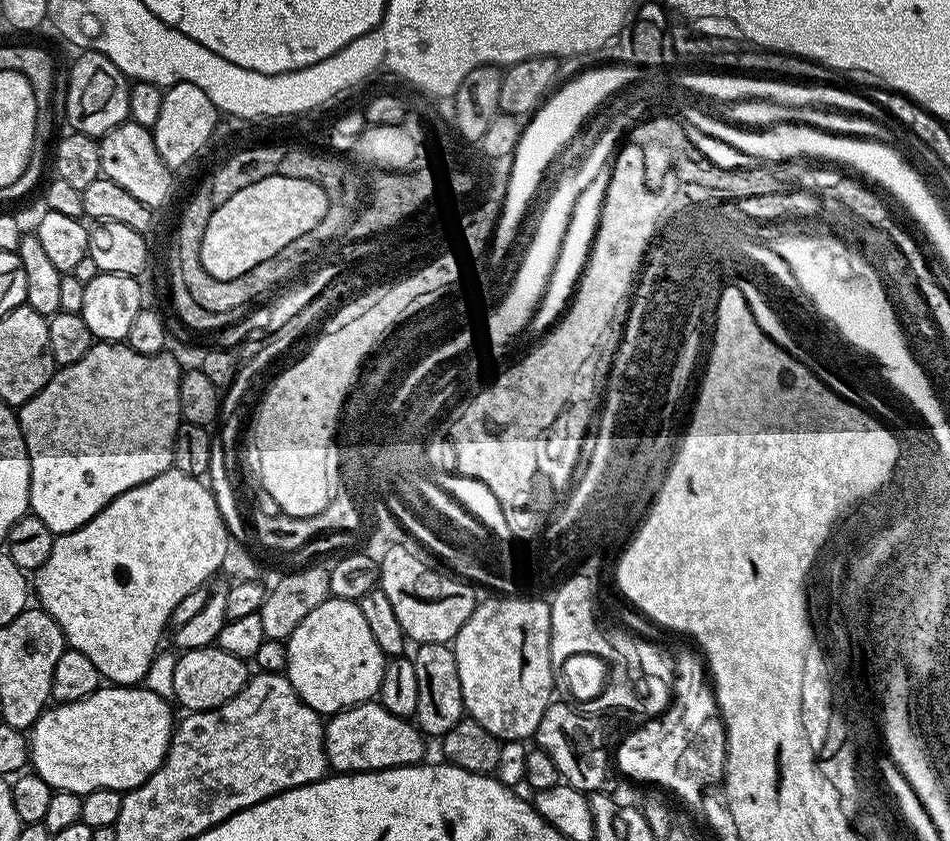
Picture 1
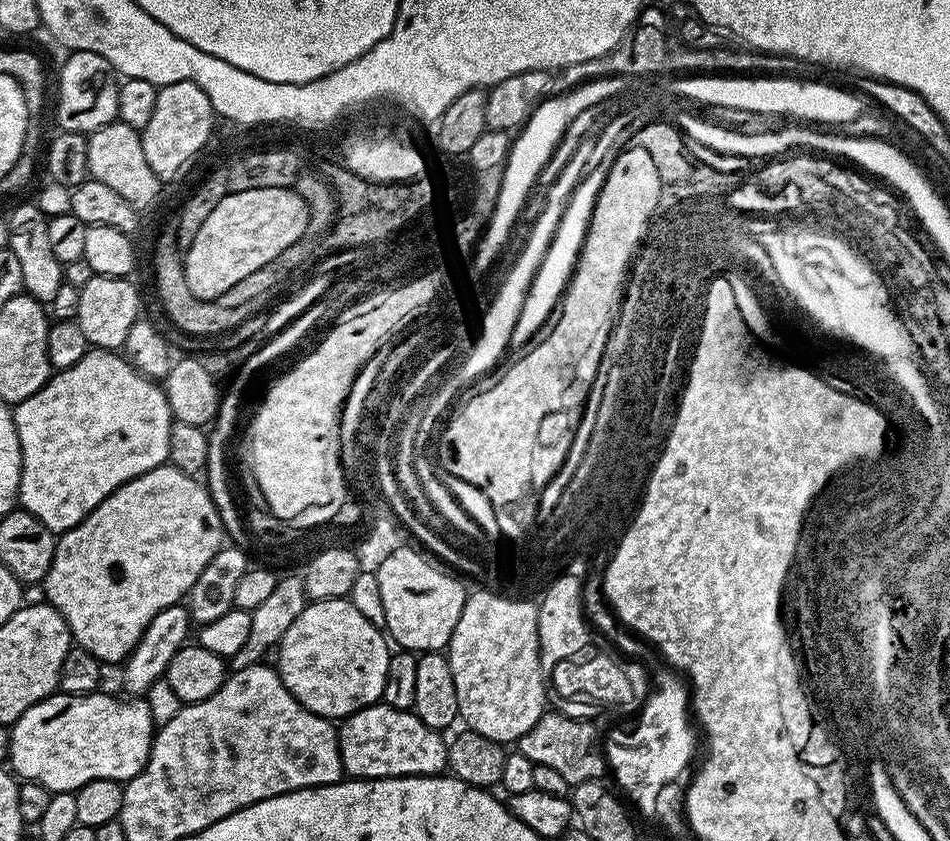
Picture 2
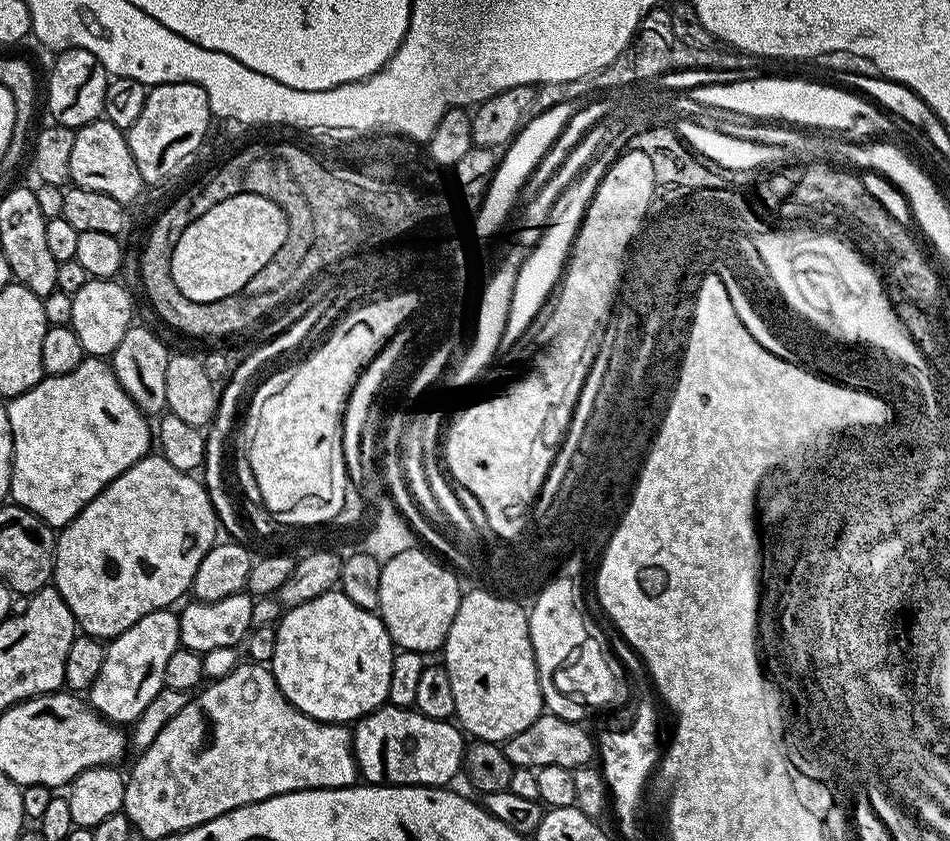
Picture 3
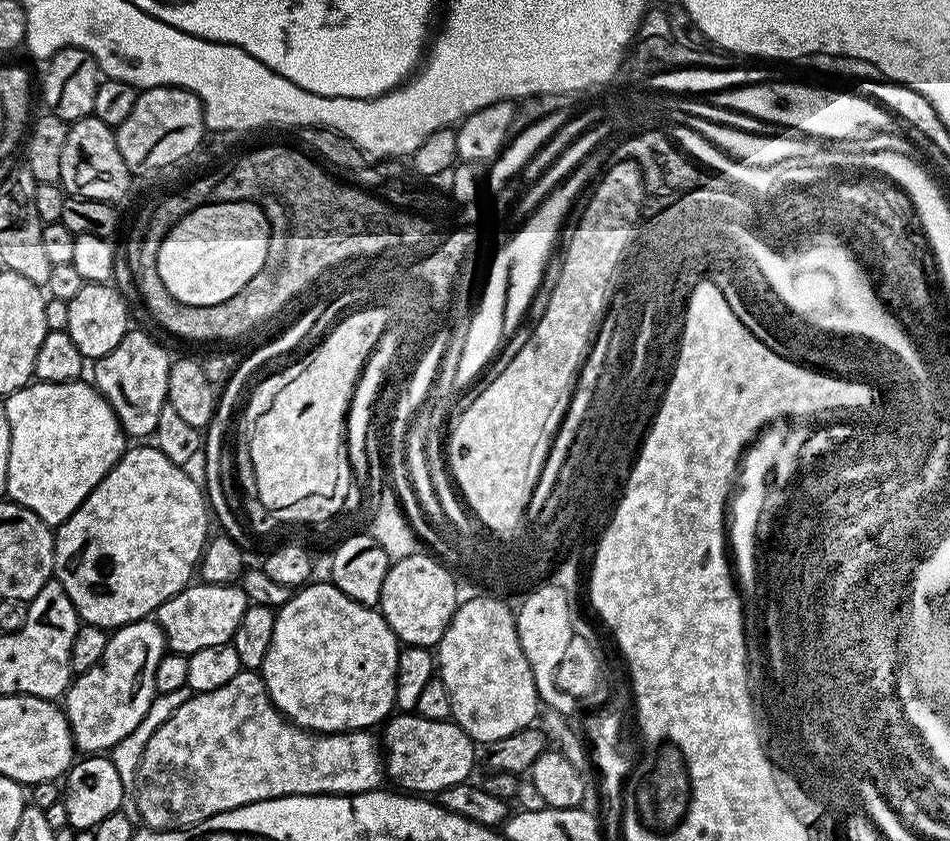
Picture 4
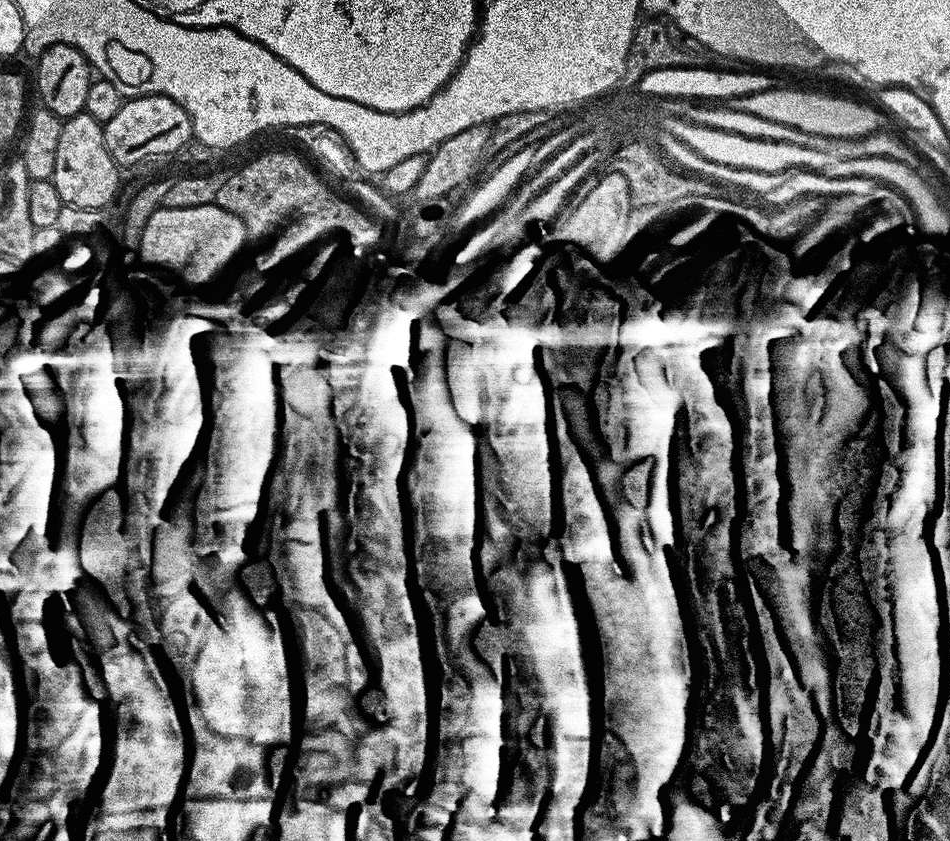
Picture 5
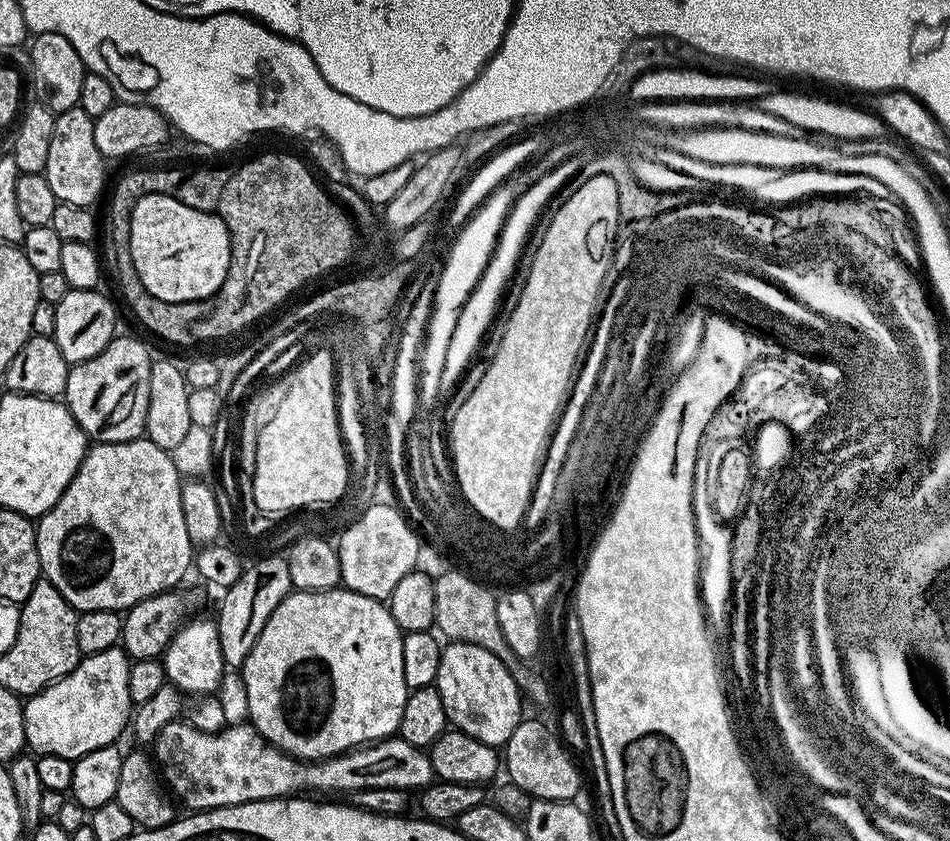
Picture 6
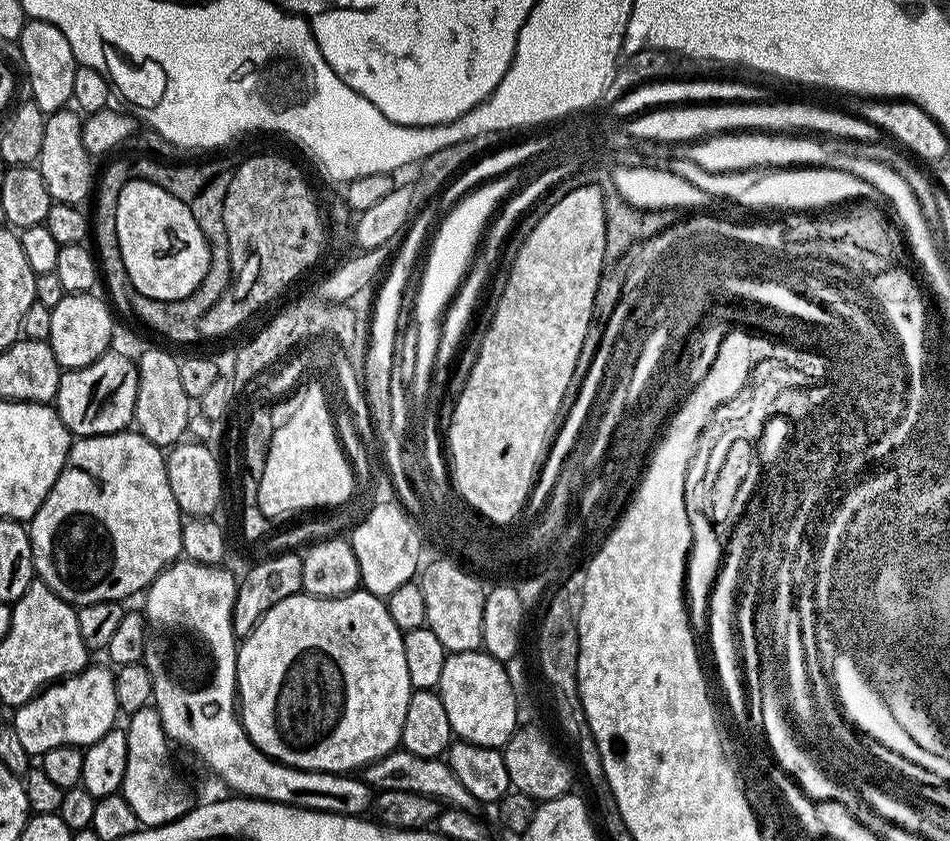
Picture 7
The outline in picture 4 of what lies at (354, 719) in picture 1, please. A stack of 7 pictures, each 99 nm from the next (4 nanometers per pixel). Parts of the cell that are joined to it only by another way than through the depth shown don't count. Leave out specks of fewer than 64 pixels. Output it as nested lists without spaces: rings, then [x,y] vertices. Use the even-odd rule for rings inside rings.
[[[396,714],[383,728],[382,764],[387,779],[392,779],[397,789],[408,794],[439,794],[471,777],[468,775],[476,764],[477,745],[451,719],[427,720],[415,714]]]

